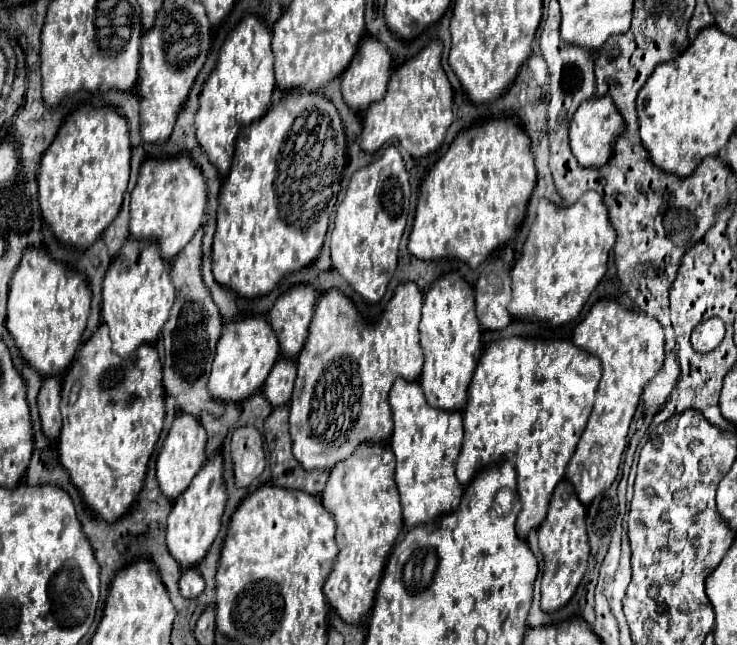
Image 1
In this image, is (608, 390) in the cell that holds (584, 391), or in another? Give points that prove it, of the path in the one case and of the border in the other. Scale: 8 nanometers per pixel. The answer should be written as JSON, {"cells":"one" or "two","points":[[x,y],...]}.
{"cells":"two","points":[[566,469],[575,452],[577,443],[587,426],[602,377],[601,361],[598,360],[598,357],[587,353],[584,349],[578,348],[571,340]]}

